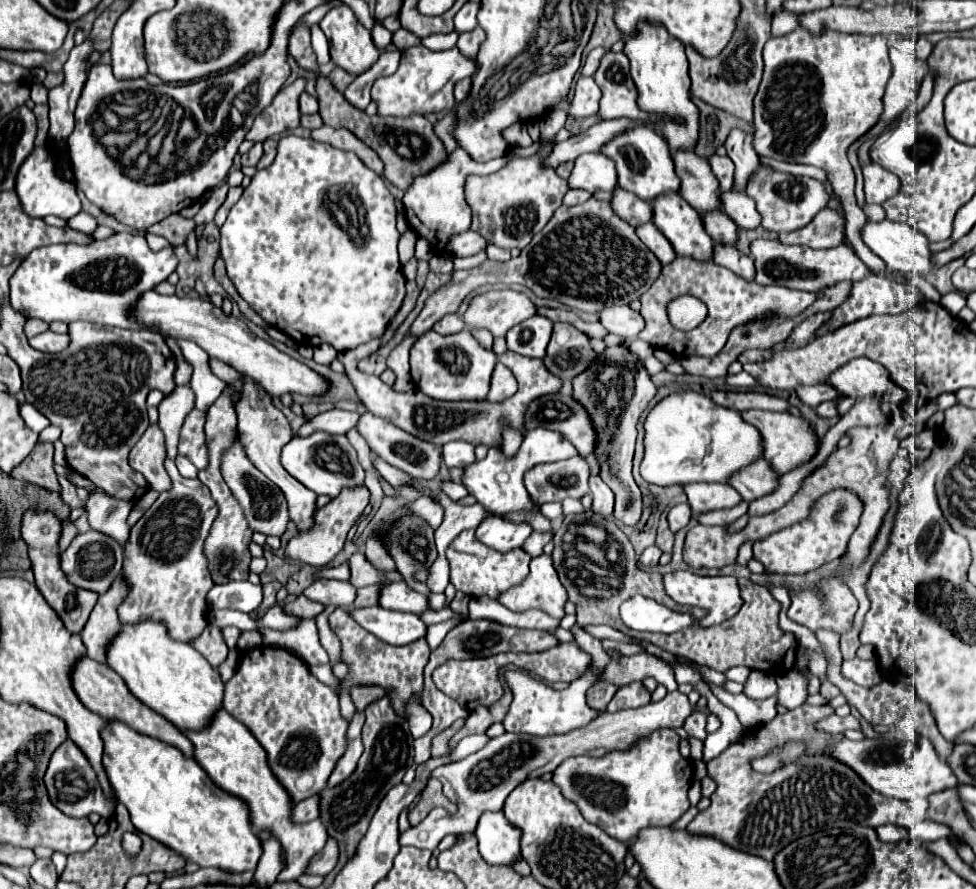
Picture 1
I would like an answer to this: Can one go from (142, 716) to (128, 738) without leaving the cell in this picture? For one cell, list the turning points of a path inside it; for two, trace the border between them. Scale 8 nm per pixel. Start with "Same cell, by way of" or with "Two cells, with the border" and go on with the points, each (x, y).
Two cells, with the border (107, 720), (123, 722), (123, 724), (130, 726), (133, 730), (161, 740), (161, 742), (166, 742), (171, 746)

